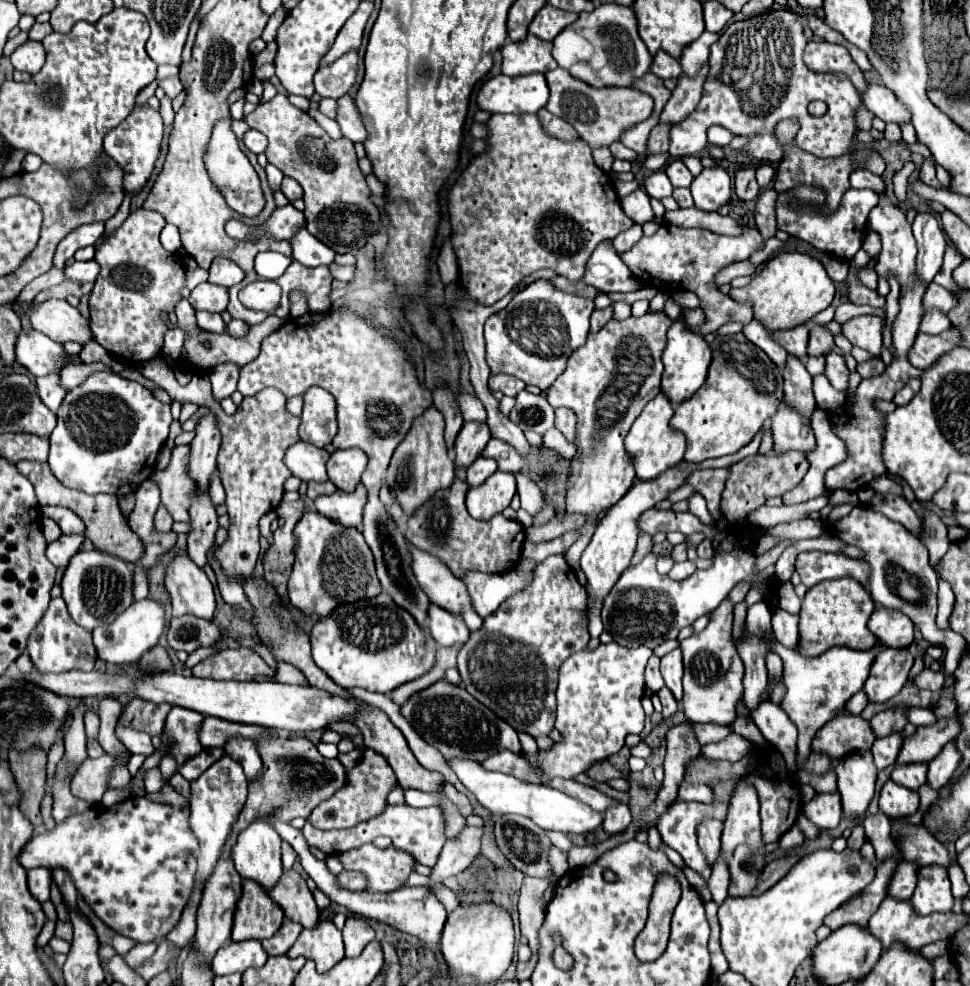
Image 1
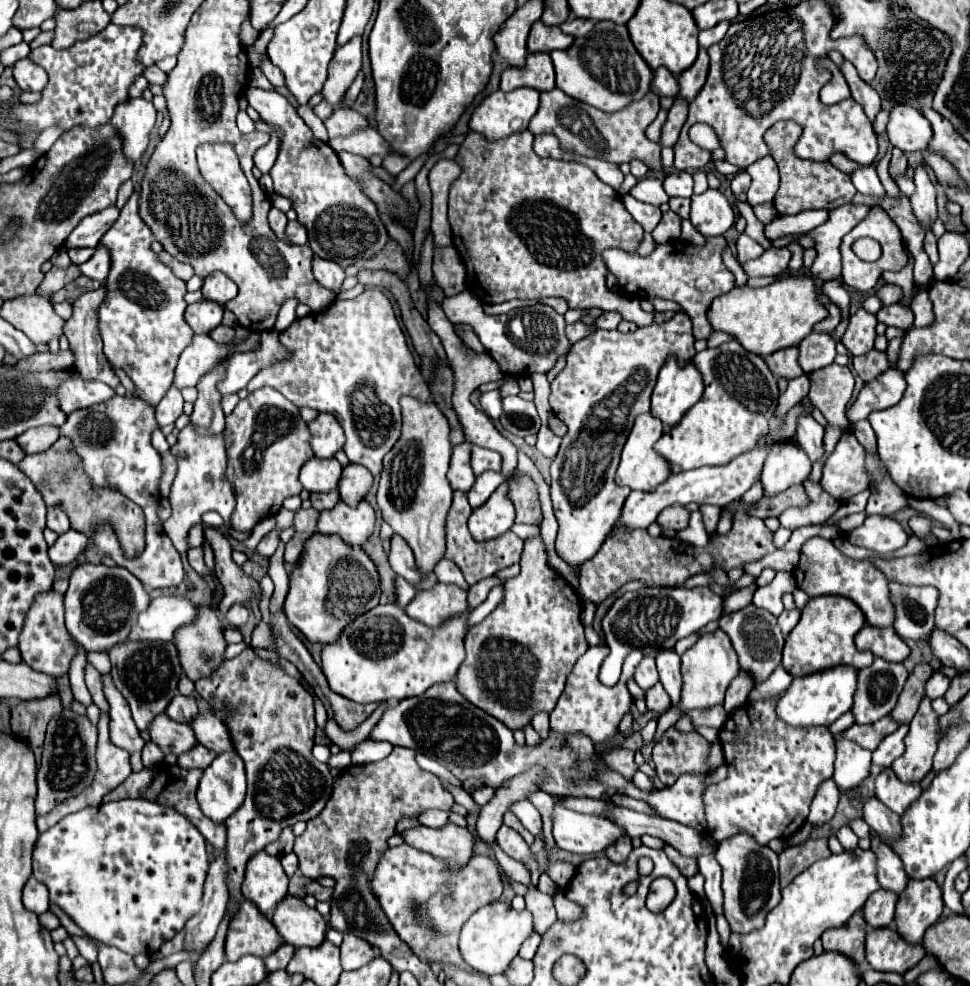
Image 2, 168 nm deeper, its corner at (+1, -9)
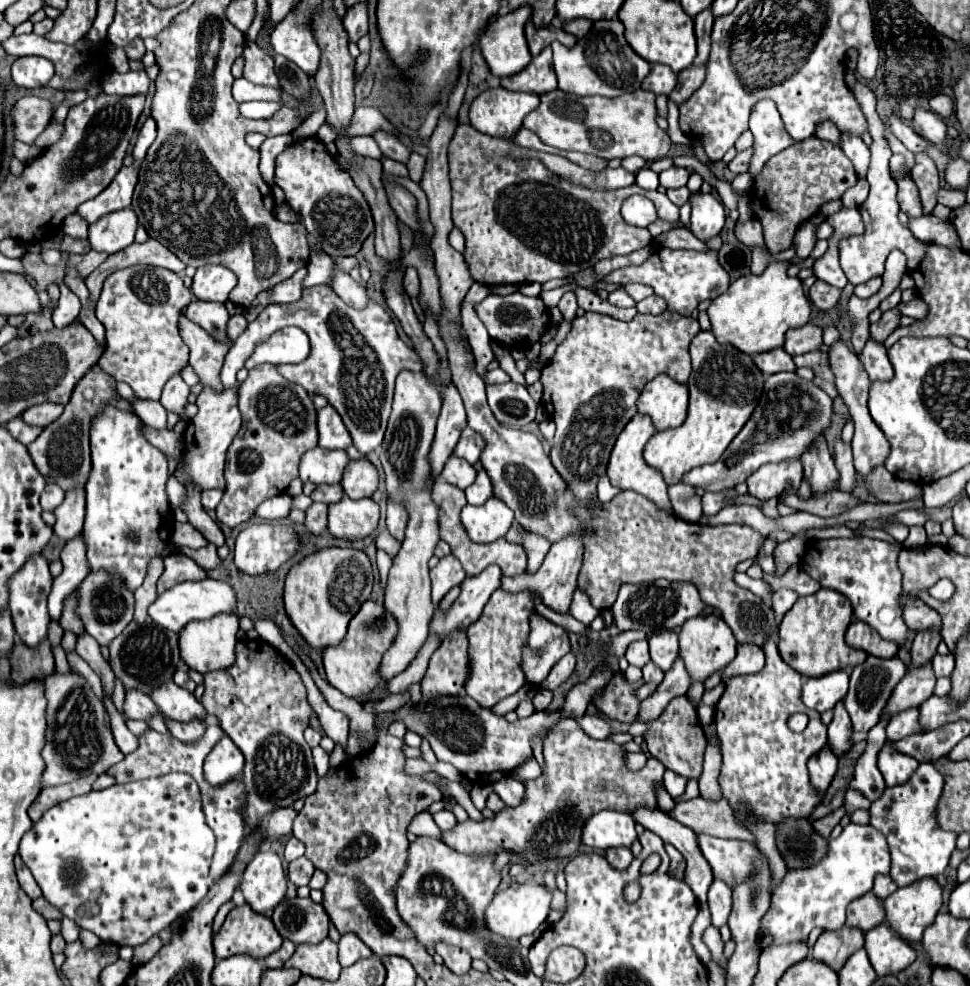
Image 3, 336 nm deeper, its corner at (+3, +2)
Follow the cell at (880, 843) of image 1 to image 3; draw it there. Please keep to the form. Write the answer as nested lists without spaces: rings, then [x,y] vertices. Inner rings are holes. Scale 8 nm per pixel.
[[[880,874],[880,876],[876,876],[876,882],[874,882],[874,892],[876,892],[876,896],[878,898],[886,898],[886,896],[890,896],[894,890],[896,890],[898,886],[896,886],[896,882],[892,880],[892,876],[890,874]]]

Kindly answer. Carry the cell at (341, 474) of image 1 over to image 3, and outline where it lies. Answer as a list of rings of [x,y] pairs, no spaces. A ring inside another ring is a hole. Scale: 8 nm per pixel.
[[[368,458],[350,460],[342,474],[342,488],[352,500],[372,496],[378,488],[378,470]]]

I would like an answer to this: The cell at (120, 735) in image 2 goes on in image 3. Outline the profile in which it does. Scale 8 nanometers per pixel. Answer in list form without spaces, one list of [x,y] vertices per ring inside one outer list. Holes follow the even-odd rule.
[[[82,634],[78,638],[78,644],[76,644],[76,654],[82,656],[90,668],[100,676],[102,680],[102,688],[104,688],[104,694],[108,698],[112,698],[112,692],[114,692],[114,684],[116,684],[116,676],[110,668],[110,664],[104,660],[104,656],[100,654],[100,646],[96,640],[92,640],[92,636],[88,634]]]

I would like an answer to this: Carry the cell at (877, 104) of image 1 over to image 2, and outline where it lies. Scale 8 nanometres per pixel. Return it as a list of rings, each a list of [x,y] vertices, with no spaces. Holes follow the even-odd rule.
[[[894,105],[888,121],[890,143],[904,153],[928,149],[932,129],[926,117],[910,105]]]

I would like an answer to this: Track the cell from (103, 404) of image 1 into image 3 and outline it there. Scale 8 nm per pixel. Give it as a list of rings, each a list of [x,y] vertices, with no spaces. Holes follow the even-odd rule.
[[[106,406],[100,414],[92,418],[90,426],[90,448],[92,448],[92,474],[86,482],[86,522],[84,522],[84,542],[90,568],[108,568],[112,574],[120,574],[128,588],[136,590],[146,574],[148,564],[154,556],[162,556],[168,546],[170,504],[166,504],[166,480],[168,480],[168,462],[166,456],[154,448],[142,432],[142,420],[128,410]],[[136,534],[138,542],[130,542],[128,536]]]

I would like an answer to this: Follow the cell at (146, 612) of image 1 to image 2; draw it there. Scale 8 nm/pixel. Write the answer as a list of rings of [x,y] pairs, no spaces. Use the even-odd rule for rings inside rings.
[[[156,597],[150,607],[138,617],[128,639],[134,641],[172,641],[176,629],[190,625],[198,619],[198,607],[186,597]]]

